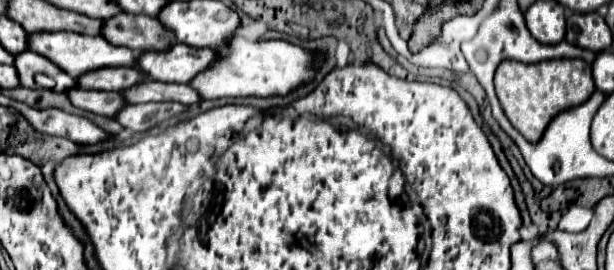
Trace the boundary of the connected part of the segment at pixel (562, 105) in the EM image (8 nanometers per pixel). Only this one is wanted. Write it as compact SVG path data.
M579 58L545 60L539 64L503 60L495 72L495 90L501 108L505 110L515 130L519 130L529 142L537 142L551 118L561 110L583 104L595 92L595 84L591 76L591 66Z

